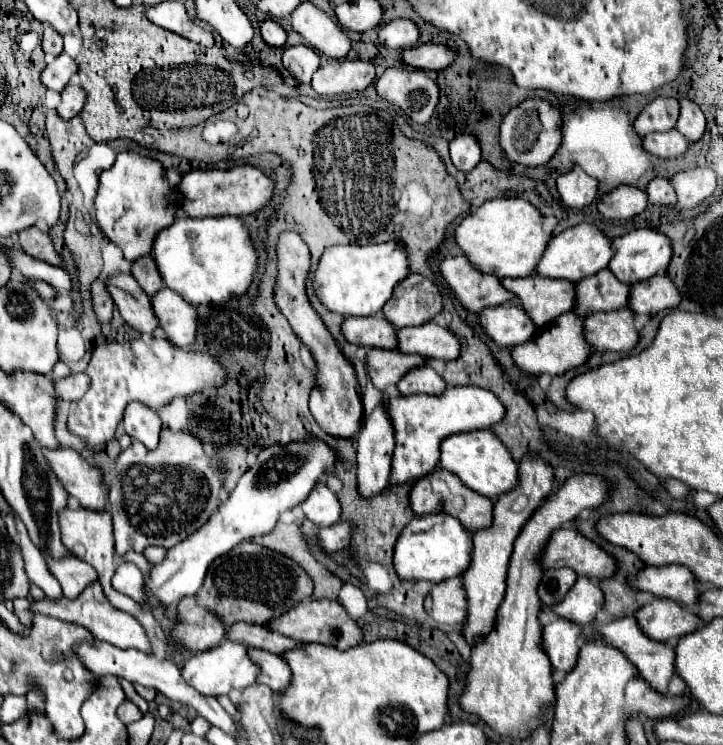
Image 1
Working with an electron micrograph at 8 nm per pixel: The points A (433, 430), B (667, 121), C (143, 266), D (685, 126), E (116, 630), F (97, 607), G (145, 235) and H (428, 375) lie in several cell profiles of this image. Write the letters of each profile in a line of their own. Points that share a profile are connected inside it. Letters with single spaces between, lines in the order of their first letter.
A
B
C
D
E F
G
H

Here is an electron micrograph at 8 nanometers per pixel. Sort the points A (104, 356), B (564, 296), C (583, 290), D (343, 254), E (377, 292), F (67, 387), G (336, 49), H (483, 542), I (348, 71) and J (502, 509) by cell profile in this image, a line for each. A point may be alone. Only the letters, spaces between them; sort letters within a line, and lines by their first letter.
A
B
C
D E
F
G
H J
I

